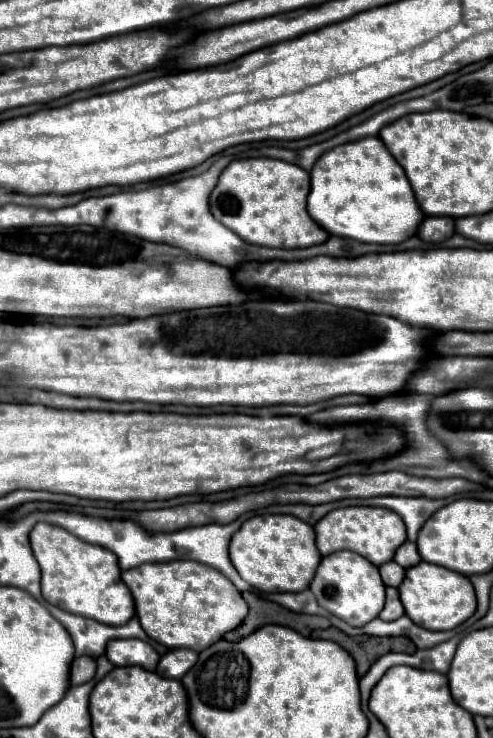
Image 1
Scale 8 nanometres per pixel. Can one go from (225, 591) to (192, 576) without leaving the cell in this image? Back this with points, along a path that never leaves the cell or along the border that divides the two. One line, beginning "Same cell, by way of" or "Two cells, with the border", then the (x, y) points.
Same cell, by way of (211, 574), (203, 580)

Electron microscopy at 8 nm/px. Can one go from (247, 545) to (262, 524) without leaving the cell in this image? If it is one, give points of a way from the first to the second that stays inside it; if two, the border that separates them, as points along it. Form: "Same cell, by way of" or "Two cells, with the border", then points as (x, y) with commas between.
Same cell, by way of (246, 533)

